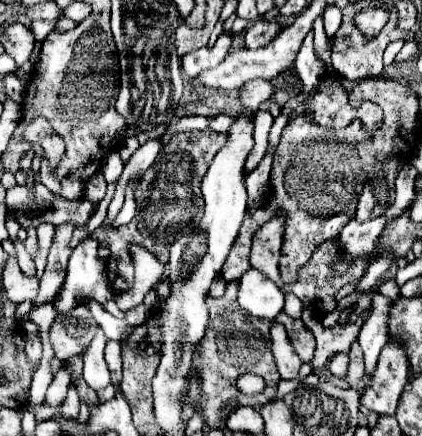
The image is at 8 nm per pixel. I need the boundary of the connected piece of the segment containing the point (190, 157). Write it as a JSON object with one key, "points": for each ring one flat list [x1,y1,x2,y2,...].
{"points":[[178,132,174,134,172,142,164,146,156,158,156,162,146,170,142,176,138,188,136,188,136,216,118,228,112,226,100,226,92,232,92,238,98,240,98,244,110,244,112,252,112,270,110,270,110,258,106,264,106,276,116,292,126,292,134,284,134,266,128,254,130,244,142,244,152,254,158,256,158,260,168,260,168,248,172,240,188,234,198,224,202,212,204,212,204,200,200,192,202,172,208,170,208,164,212,162,214,154,222,148,226,142,226,134,216,132]]}

